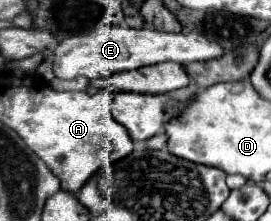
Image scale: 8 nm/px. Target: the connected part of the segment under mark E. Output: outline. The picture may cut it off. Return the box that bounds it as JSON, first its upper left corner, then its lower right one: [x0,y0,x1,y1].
[48,25,224,79]

